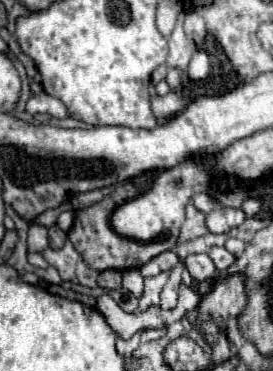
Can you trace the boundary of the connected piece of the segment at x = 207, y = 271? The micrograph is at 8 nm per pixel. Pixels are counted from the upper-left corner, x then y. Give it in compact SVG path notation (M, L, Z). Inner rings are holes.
M190 254L190 256L186 256L184 266L188 268L192 280L196 280L196 282L208 280L216 272L216 266L214 266L214 262L210 260L208 254Z

